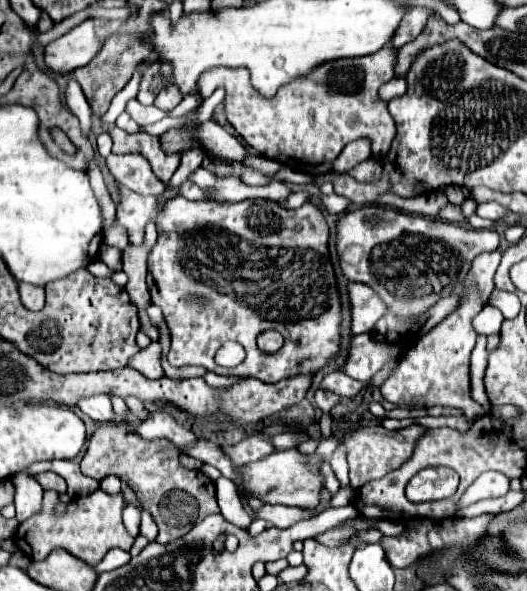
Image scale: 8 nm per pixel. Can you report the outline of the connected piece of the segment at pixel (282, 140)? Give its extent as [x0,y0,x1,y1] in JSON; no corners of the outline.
[198,47,395,175]

